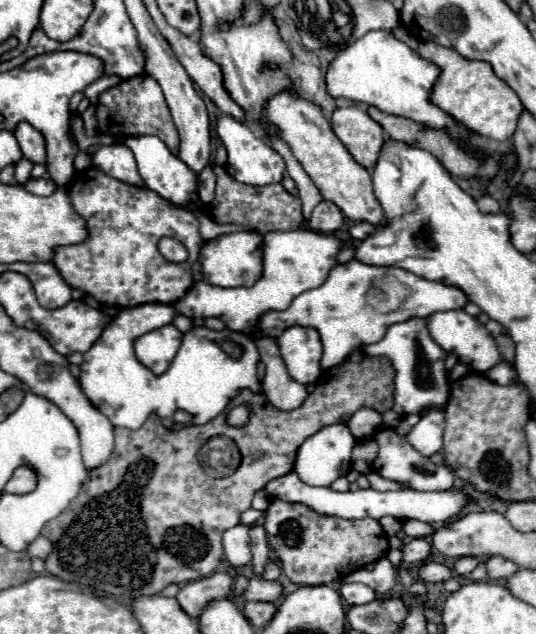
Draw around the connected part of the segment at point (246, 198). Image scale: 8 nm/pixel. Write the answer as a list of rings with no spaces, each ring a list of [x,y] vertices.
[[[214,169],[216,175],[216,187],[226,189],[220,191],[224,193],[222,197],[216,195],[214,199],[214,207],[212,207],[212,219],[216,223],[234,223],[234,225],[244,225],[244,227],[252,227],[260,233],[270,233],[270,231],[292,231],[298,229],[304,221],[302,217],[302,203],[300,197],[290,195],[280,183],[274,185],[264,185],[264,187],[252,187],[252,185],[244,185],[238,183],[236,179],[232,179],[226,169]]]

